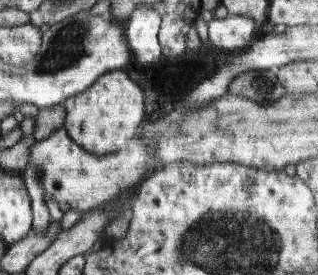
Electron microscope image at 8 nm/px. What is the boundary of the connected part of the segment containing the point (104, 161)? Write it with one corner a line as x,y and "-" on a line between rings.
62,127
29,147
28,165
40,173
44,203
50,211
51,221
61,222
64,213
70,209
81,215
104,210
106,205
122,195
122,191
126,193
137,188
148,176
146,167
154,161
154,151
145,143
142,134
138,133
121,151
106,155
92,154
69,139
67,131

